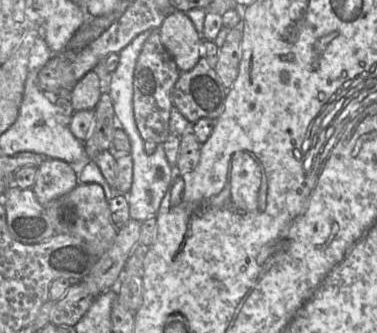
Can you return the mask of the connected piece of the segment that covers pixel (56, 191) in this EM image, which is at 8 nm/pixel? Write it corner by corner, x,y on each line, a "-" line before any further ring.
46,158
37,168
32,189
37,201
46,205
70,192
77,185
76,172
69,163
60,159

